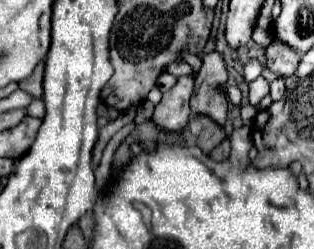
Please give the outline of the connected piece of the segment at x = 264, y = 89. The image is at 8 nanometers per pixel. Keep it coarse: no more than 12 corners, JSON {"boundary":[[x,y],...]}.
{"boundary":[[263,76],[249,84],[249,100],[257,104],[270,92]]}

